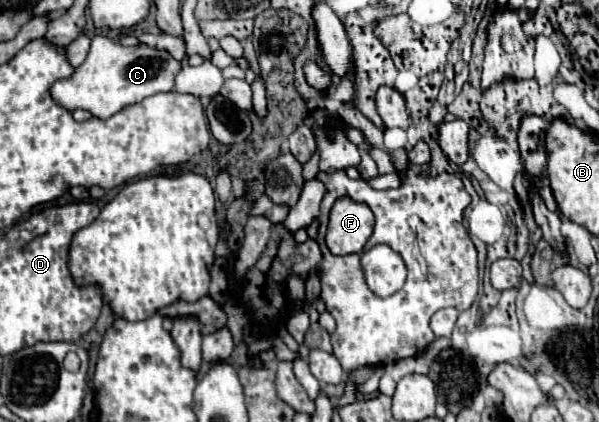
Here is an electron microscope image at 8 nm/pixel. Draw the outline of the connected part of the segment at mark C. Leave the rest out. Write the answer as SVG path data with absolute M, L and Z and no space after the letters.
M96 35L90 43L86 61L76 67L70 77L58 79L50 87L50 95L70 113L76 109L86 109L98 119L108 119L122 107L140 103L154 93L174 91L174 77L178 71L180 61L176 61L172 55L166 55L166 51L152 49L144 43L138 47L124 47L108 37Z

